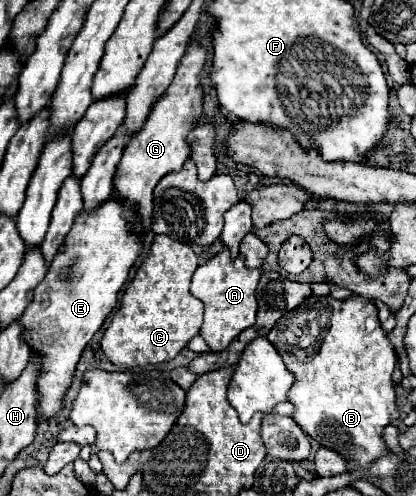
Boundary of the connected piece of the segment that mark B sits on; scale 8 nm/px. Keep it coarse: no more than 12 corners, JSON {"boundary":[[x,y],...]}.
{"boundary":[[310,296],[268,340],[310,438],[368,472],[400,416],[368,298]]}

